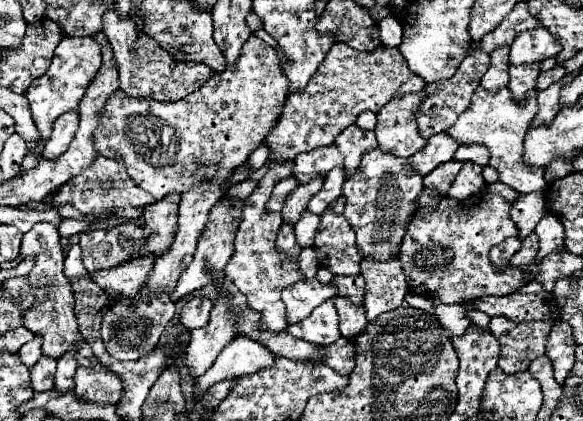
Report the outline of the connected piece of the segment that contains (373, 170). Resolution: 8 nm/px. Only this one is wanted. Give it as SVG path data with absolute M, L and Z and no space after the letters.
M379 147L373 151L365 151L361 165L355 169L353 175L349 175L345 179L343 185L343 195L347 197L347 205L345 205L345 219L349 221L351 229L357 235L357 245L363 251L365 259L389 259L391 255L397 253L401 239L405 235L405 229L409 225L409 217L415 211L415 199L419 197L419 193L423 191L423 177L411 169L411 159L403 159L397 157L393 153L381 151Z

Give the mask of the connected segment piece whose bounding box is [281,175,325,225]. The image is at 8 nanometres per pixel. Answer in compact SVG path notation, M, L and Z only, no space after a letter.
M315 175L309 183L299 185L299 187L295 187L295 191L289 193L287 203L285 203L283 211L281 211L283 223L291 223L291 225L297 223L299 215L305 211L305 207L307 207L307 203L309 203L309 199L311 199L317 191L321 191L323 179L325 179L323 175Z

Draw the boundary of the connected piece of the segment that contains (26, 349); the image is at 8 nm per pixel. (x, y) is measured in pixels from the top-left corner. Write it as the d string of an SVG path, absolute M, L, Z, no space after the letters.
M35 337L31 343L25 343L21 349L19 349L19 359L23 361L23 365L27 365L29 369L39 361L41 357L41 351L39 351L39 337Z

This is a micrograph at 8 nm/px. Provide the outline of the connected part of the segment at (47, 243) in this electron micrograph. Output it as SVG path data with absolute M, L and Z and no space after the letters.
M37 223L29 233L23 235L23 243L21 243L21 257L27 255L35 255L37 263L33 267L33 271L29 273L31 285L35 287L35 307L27 313L25 319L25 327L29 331L33 331L35 335L43 337L43 345L41 351L45 357L51 359L59 359L63 357L67 351L75 349L75 359L79 367L85 369L93 369L95 361L91 355L91 347L87 347L87 343L83 341L83 337L77 331L77 323L75 323L75 313L71 311L71 303L73 303L73 295L71 295L71 283L67 283L67 279L63 279L63 249L59 245L59 233L55 229L55 225L51 223Z

